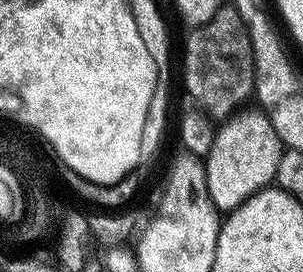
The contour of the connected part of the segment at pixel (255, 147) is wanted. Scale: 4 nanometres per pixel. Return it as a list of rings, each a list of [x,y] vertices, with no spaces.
[[[260,109],[241,110],[219,124],[220,132],[213,134],[212,148],[204,159],[203,179],[208,182],[208,192],[217,210],[229,211],[244,203],[254,193],[275,180],[282,144],[274,125]]]

